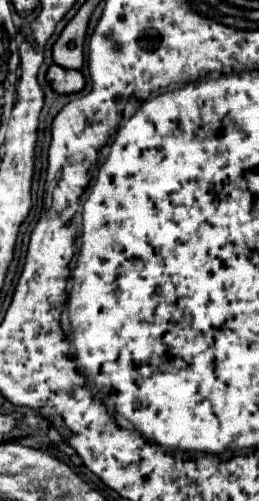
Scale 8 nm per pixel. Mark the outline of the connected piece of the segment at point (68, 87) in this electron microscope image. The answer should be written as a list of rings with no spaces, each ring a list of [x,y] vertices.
[[[56,64],[48,68],[46,80],[58,94],[74,94],[84,88],[84,76],[80,74],[80,70],[66,70]]]

